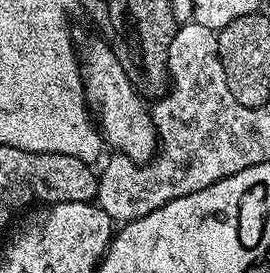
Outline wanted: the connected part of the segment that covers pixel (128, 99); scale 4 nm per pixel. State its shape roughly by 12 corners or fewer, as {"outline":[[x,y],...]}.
{"outline":[[99,37],[78,44],[85,99],[104,144],[135,165],[156,120]]}

